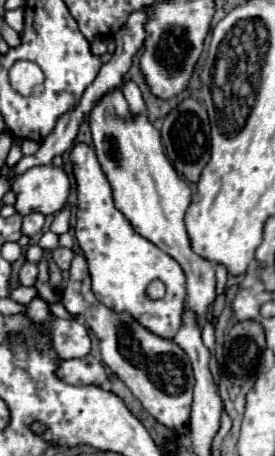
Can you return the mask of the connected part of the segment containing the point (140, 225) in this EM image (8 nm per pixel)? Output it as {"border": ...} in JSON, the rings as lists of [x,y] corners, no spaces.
{"border":[[[119,89],[105,93],[105,97],[101,97],[89,111],[89,129],[97,161],[101,163],[101,169],[113,189],[113,203],[141,237],[155,243],[183,267],[187,275],[187,307],[195,313],[199,329],[203,329],[207,325],[207,311],[217,297],[215,265],[191,249],[183,219],[193,195],[189,185],[177,175],[167,159],[159,131],[143,113],[133,115],[129,111],[129,103]]]}

